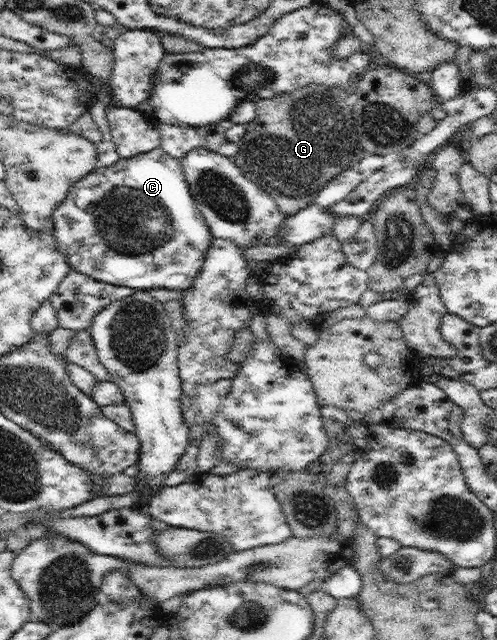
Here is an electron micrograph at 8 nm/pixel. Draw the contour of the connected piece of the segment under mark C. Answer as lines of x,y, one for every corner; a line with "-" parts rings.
157,147
147,153
130,157
127,162
125,162
123,158
120,158
117,163
109,168
99,164
94,171
85,175
85,178
73,184
71,190
69,190
69,194
65,196
65,200
57,206
56,211
53,211
53,221
53,233
57,240
58,248
66,255
66,258
69,259
69,265
73,270
80,271
82,274
88,275
97,281
110,283
110,285
113,286
129,287
134,291
167,289
183,292
189,290
189,288
193,288
196,277
205,263
208,249
211,247
212,241
214,240
189,190
189,185
187,184
187,179
182,169
182,159
175,159
169,156
161,147

